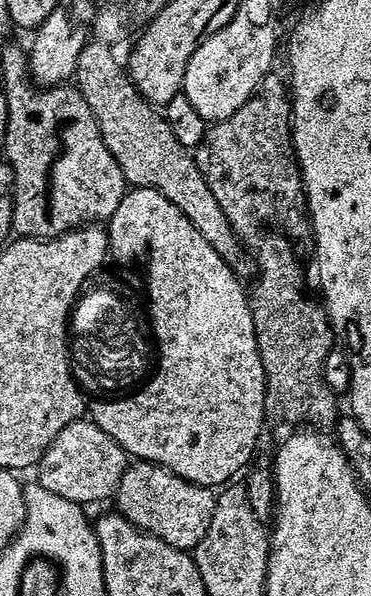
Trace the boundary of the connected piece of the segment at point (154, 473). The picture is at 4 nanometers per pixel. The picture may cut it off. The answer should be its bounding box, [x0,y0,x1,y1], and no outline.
[114,462,217,550]

